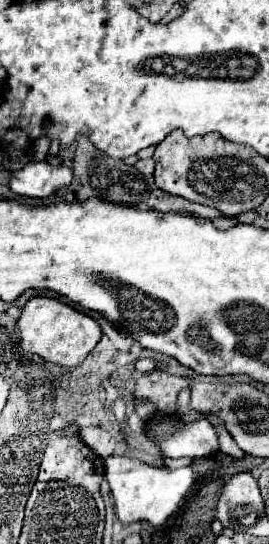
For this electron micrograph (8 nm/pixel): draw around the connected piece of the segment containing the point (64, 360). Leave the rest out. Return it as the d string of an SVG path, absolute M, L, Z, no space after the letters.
M36 296L26 302L16 328L18 328L20 346L26 352L32 352L46 362L54 362L64 368L80 366L102 338L102 330L94 318L74 310L68 304L44 296Z

